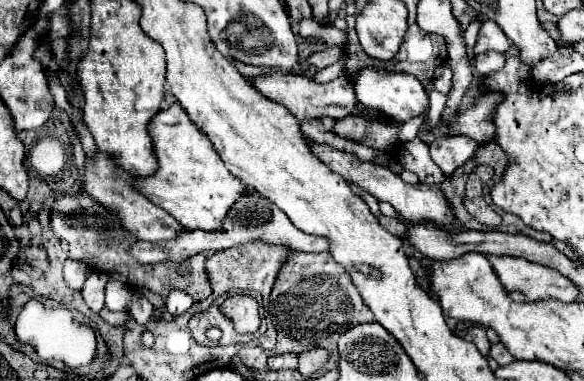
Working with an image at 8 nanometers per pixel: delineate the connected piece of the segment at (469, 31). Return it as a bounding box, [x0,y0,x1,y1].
[464,17,482,61]

